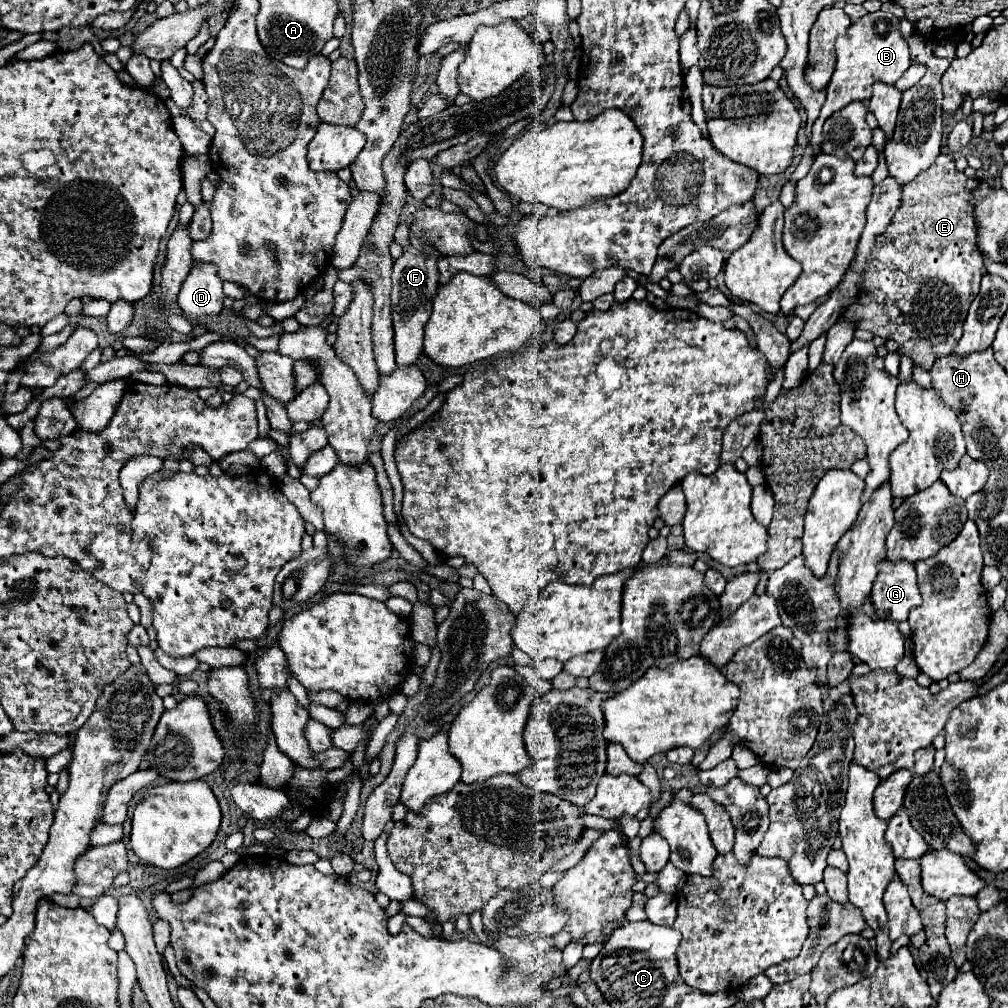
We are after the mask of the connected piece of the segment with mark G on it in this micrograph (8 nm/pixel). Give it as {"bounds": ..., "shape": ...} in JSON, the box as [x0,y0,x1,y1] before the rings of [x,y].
{"bounds":[872,560,922,622],"shape":[[[884,560],[878,566],[878,576],[872,586],[872,600],[880,618],[902,622],[908,618],[910,610],[922,604],[916,570],[912,562],[890,562]]]}

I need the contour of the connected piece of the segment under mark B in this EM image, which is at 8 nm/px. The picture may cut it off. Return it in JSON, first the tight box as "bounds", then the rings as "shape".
{"bounds":[820,12,912,122],"shape":[[[872,12],[854,22],[844,36],[836,40],[836,70],[828,84],[828,98],[820,112],[820,122],[830,118],[834,112],[842,110],[854,100],[870,100],[872,98],[872,84],[886,82],[896,84],[898,78],[910,68],[912,58],[908,52],[908,44],[900,34],[900,20],[892,12]]]}

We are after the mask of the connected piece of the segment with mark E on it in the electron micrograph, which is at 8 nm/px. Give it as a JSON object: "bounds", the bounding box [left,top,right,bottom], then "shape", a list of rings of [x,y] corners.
{"bounds":[842,154,986,370],"shape":[[[940,154],[928,170],[918,174],[912,184],[906,184],[900,208],[896,210],[890,226],[876,236],[870,250],[870,262],[862,278],[858,302],[842,316],[858,318],[860,328],[874,332],[876,336],[896,340],[902,354],[910,356],[916,366],[926,370],[932,368],[938,356],[956,348],[962,336],[966,312],[976,298],[980,278],[986,274],[982,254],[976,246],[974,206],[970,204],[972,190],[978,184],[978,178],[966,178],[964,172],[958,172],[954,158],[946,154]]]}

